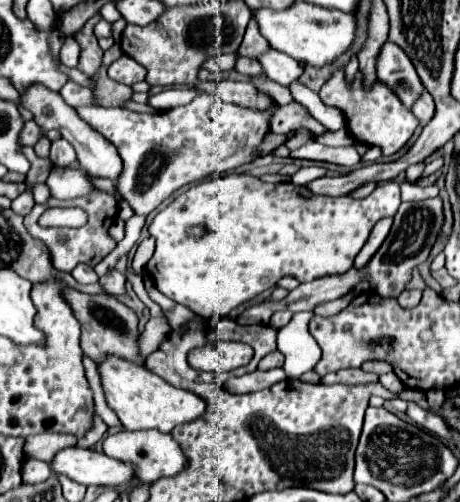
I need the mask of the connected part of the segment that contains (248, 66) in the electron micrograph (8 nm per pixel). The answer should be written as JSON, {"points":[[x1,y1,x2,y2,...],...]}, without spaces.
{"points":[[240,58,234,66,240,74,248,74,248,76,254,76,254,74,260,74,260,62,256,58]]}

